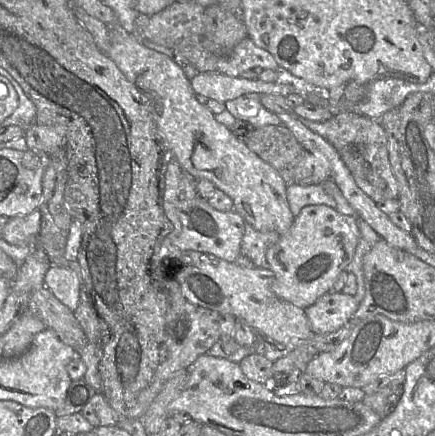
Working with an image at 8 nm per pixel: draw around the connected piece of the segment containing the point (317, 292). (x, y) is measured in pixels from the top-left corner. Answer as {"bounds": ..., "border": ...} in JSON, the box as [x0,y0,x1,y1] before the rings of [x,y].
{"bounds":[266,204,360,309],"border":[[[313,204],[301,209],[289,230],[266,252],[269,269],[275,274],[274,294],[303,309],[331,291],[341,271],[347,270],[360,238],[358,216],[345,215],[335,208]]]}

